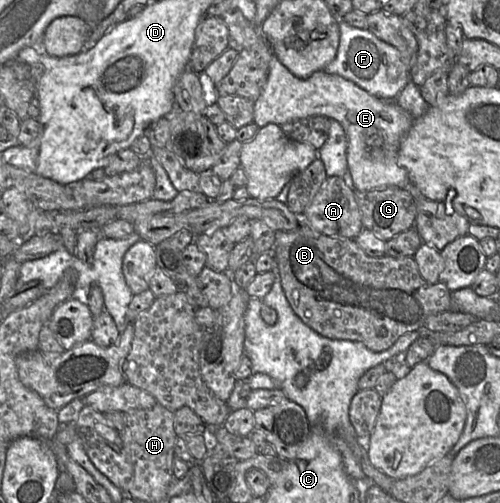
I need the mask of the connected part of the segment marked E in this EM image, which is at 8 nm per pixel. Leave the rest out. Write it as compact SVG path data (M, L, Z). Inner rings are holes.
M273 55L269 63L266 85L258 99L254 101L253 106L253 123L259 128L268 124L282 126L288 122L312 116L324 116L339 122L348 141L348 172L345 177L355 190L370 191L385 186L403 188L411 183L407 170L398 162L398 152L402 140L413 126L415 119L396 102L375 97L352 81L335 74L328 74L325 70L316 71L306 79L298 78Z

